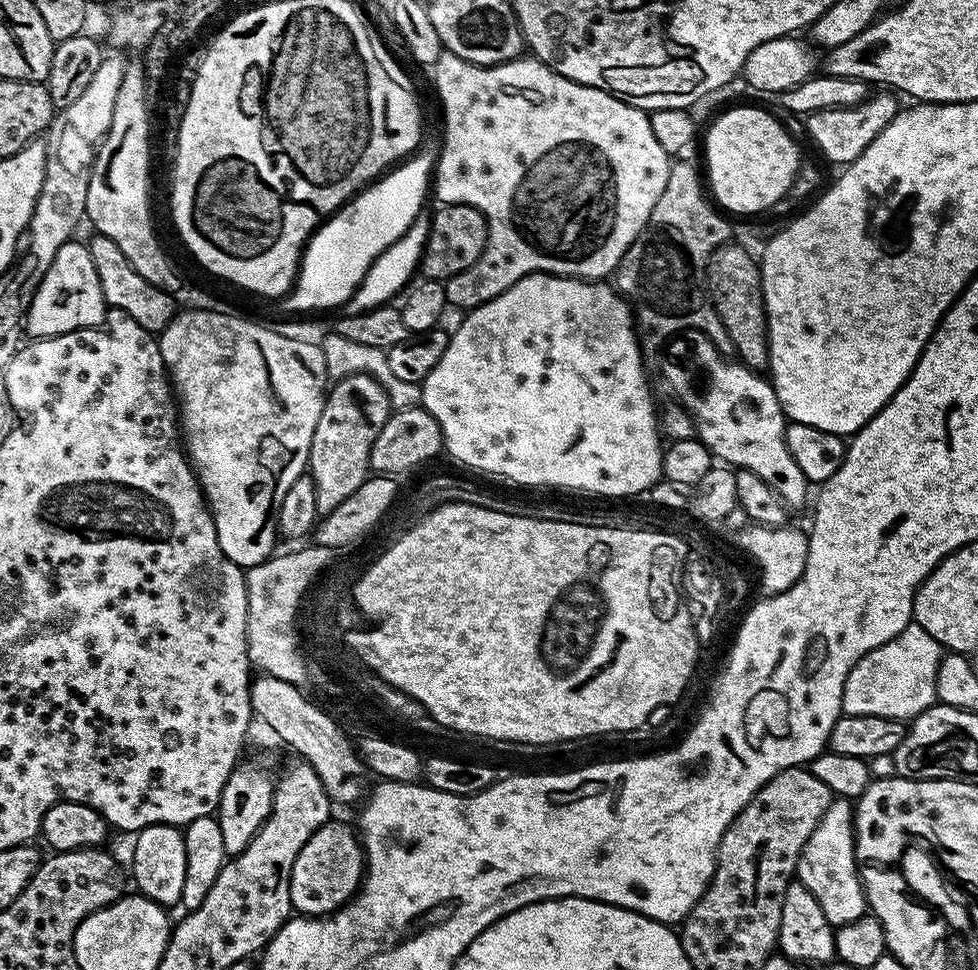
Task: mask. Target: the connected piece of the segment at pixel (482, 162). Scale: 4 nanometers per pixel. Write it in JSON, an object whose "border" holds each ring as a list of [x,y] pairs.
{"border":[[[441,54],[436,59],[436,92],[444,103],[444,149],[439,150],[434,164],[434,196],[440,199],[441,205],[465,204],[474,206],[486,218],[488,223],[488,241],[474,266],[451,276],[446,282],[448,302],[454,309],[471,310],[490,302],[490,298],[498,298],[514,282],[523,276],[535,272],[548,272],[551,276],[574,276],[577,280],[599,280],[611,277],[620,264],[626,250],[639,238],[640,233],[648,226],[648,219],[654,210],[654,202],[662,198],[662,190],[666,190],[666,178],[670,167],[670,158],[662,146],[658,146],[658,138],[654,138],[654,130],[650,130],[649,113],[643,108],[635,108],[627,104],[619,96],[612,96],[597,88],[574,82],[553,68],[547,68],[543,62],[535,58],[517,58],[507,60],[505,64],[495,64],[487,68],[481,64],[471,64],[451,54]]]}

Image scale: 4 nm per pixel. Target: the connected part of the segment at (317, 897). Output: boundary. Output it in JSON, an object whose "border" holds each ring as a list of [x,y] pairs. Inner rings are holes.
{"border":[[[336,818],[329,819],[298,850],[290,874],[290,898],[293,909],[306,916],[327,916],[343,908],[359,893],[366,871],[366,857],[357,829],[348,824],[339,824]]]}

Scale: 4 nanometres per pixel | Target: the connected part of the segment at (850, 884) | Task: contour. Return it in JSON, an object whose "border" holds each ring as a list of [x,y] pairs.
{"border":[[[833,799],[826,814],[822,814],[822,822],[818,822],[806,846],[802,846],[794,876],[818,898],[822,914],[826,914],[833,926],[854,922],[854,918],[865,915],[864,884],[860,881],[860,865],[856,862],[856,813],[851,799]]]}

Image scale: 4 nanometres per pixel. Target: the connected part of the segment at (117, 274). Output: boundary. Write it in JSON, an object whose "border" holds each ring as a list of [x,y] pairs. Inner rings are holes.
{"border":[[[99,234],[93,237],[93,240],[87,241],[87,245],[90,250],[90,258],[94,258],[94,270],[98,270],[98,282],[102,286],[105,305],[109,309],[117,308],[130,314],[130,318],[134,318],[138,326],[142,326],[150,333],[163,332],[165,326],[172,321],[172,317],[178,311],[175,300],[177,297],[166,291],[165,288],[159,288],[146,282],[146,278],[142,278],[142,274],[138,274],[138,270],[130,266],[126,254],[122,254],[122,250],[118,250],[118,246],[110,242],[110,238]]]}

